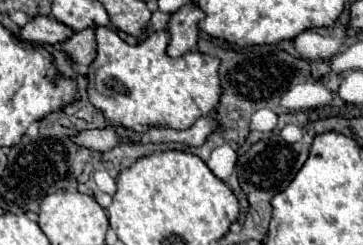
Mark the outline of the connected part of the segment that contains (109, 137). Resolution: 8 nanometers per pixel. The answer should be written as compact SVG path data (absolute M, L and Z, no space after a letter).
M110 126L110 128L104 128L104 130L84 130L78 136L74 136L72 140L78 146L106 152L106 150L110 150L118 144L118 128Z

